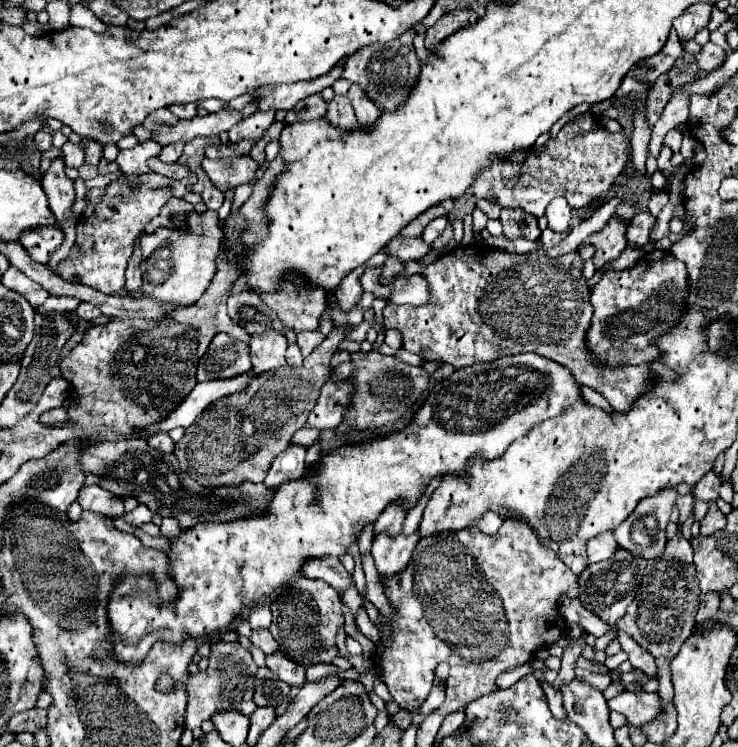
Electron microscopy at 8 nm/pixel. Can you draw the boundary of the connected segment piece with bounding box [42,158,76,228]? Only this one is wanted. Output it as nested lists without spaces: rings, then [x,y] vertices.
[[[62,158],[52,160],[52,166],[42,176],[42,188],[48,196],[48,206],[52,214],[56,216],[56,226],[70,218],[72,204],[76,200],[76,192],[72,186],[72,180],[64,174],[64,162]]]

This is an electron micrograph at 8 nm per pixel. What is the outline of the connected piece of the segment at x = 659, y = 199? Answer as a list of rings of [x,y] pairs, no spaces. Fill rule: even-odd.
[[[656,192],[650,196],[650,202],[648,202],[648,212],[652,216],[658,216],[660,210],[668,204],[668,194],[666,192]]]

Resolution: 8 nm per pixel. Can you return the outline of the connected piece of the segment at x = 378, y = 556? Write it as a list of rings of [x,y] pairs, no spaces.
[[[378,532],[378,536],[374,538],[374,544],[372,544],[372,550],[370,550],[370,554],[376,562],[378,574],[382,578],[390,578],[390,576],[402,572],[408,566],[412,550],[418,544],[418,540],[420,540],[418,534],[390,536],[388,532]]]

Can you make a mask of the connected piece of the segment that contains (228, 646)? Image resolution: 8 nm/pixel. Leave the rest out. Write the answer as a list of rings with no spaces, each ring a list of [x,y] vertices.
[[[240,642],[212,644],[208,670],[198,674],[188,674],[188,680],[186,680],[186,692],[188,692],[186,726],[190,730],[198,728],[204,720],[210,720],[212,714],[220,710],[238,710],[250,716],[256,710],[256,704],[252,700],[252,694],[254,694],[252,676],[256,670],[258,666],[254,664],[252,654],[244,646],[240,646]]]

